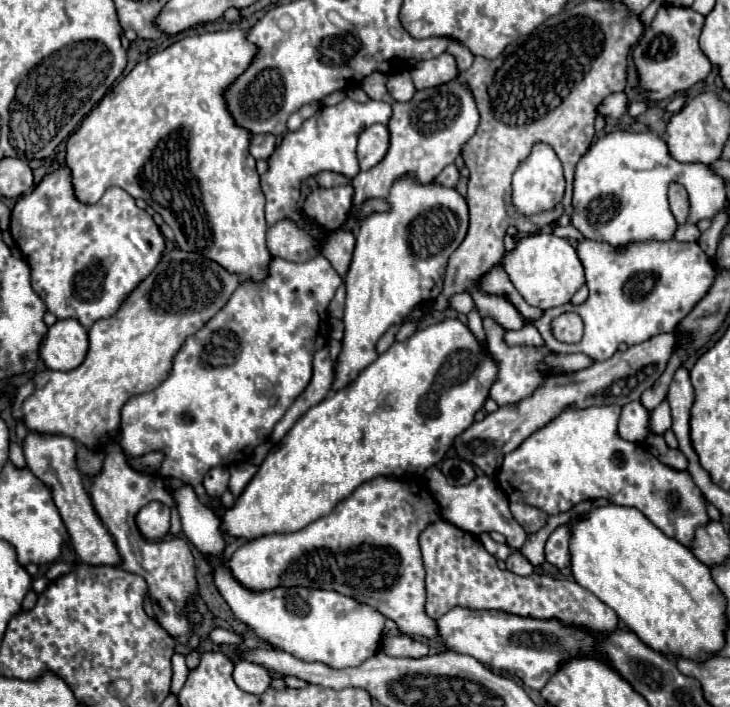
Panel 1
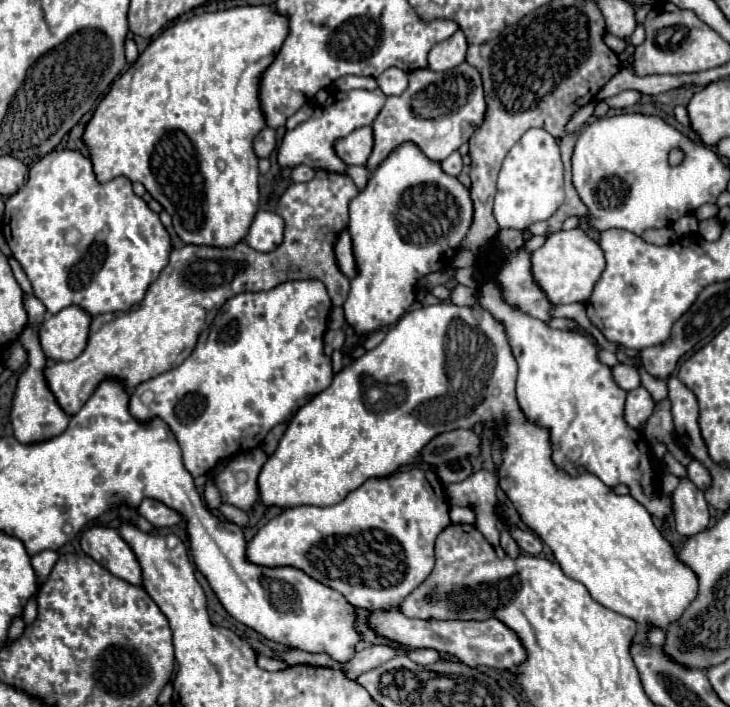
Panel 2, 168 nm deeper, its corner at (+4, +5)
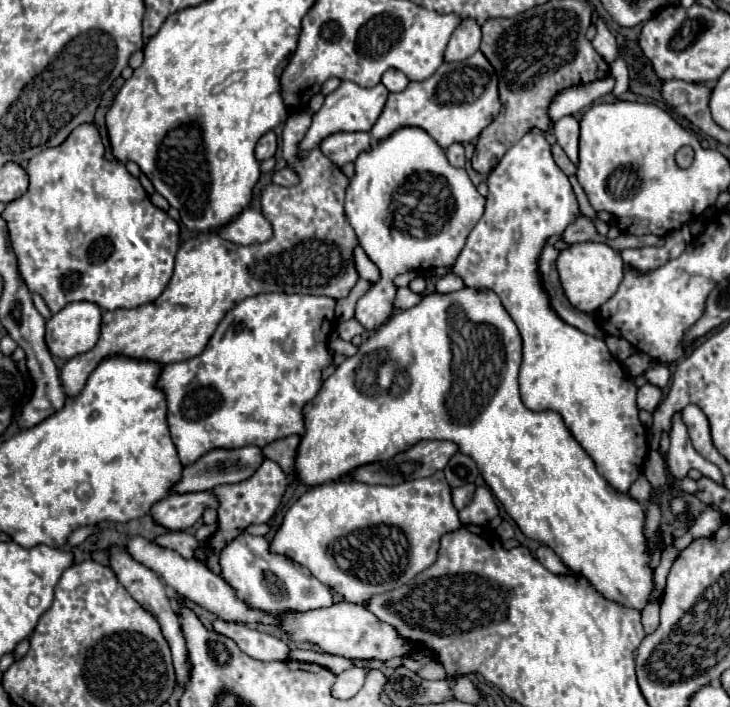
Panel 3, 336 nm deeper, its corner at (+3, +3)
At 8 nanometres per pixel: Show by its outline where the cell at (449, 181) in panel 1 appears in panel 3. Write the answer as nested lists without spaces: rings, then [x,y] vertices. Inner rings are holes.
[[[454,143],[454,145],[450,145],[448,149],[446,149],[446,157],[448,157],[448,161],[450,161],[450,165],[452,167],[458,167],[458,169],[462,169],[464,167],[464,147],[460,145],[460,143]]]

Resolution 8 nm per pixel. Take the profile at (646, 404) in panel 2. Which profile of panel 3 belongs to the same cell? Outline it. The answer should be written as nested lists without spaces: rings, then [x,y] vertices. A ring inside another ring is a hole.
[[[646,383],[644,387],[638,389],[638,401],[636,403],[638,403],[638,409],[652,413],[656,409],[656,405],[660,403],[660,399],[662,399],[662,391],[658,387]]]

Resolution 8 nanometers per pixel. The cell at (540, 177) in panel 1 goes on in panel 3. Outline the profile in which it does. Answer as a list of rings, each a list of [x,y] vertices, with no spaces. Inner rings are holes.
[[[526,133],[510,151],[506,151],[506,155],[504,155],[502,161],[498,163],[498,167],[490,171],[490,175],[488,175],[486,211],[484,211],[482,219],[478,221],[478,225],[476,225],[476,227],[472,229],[472,233],[468,235],[466,247],[464,247],[462,253],[458,255],[456,263],[452,265],[452,271],[454,271],[456,275],[460,275],[462,281],[464,281],[468,287],[474,287],[474,289],[486,287],[486,289],[494,291],[494,293],[500,297],[500,301],[502,301],[502,305],[506,307],[506,311],[510,313],[510,317],[514,319],[514,323],[516,323],[516,327],[518,327],[518,331],[520,331],[520,337],[522,337],[522,365],[520,365],[520,397],[522,397],[522,403],[524,403],[530,411],[554,411],[554,413],[558,413],[558,415],[562,417],[562,421],[566,423],[568,431],[572,433],[572,437],[582,445],[582,449],[584,449],[584,451],[592,457],[592,461],[596,463],[596,471],[598,471],[614,489],[626,493],[628,487],[638,479],[640,469],[642,469],[642,457],[646,457],[646,453],[648,453],[648,445],[646,445],[646,427],[644,427],[644,425],[640,423],[640,419],[638,419],[636,387],[632,385],[632,377],[624,371],[624,367],[620,365],[620,361],[618,361],[616,357],[610,355],[610,351],[606,349],[606,343],[604,343],[602,339],[596,339],[596,337],[592,337],[592,335],[582,333],[582,331],[576,329],[576,327],[566,325],[566,323],[552,311],[552,307],[550,307],[550,303],[548,303],[548,295],[544,293],[544,289],[542,289],[542,285],[540,285],[540,279],[538,279],[538,273],[536,273],[536,261],[538,261],[538,253],[540,253],[544,241],[546,241],[548,237],[552,237],[552,235],[560,235],[560,233],[566,229],[566,225],[568,225],[570,221],[574,221],[574,217],[576,217],[578,213],[580,213],[580,209],[578,209],[578,201],[576,201],[574,191],[572,191],[572,185],[570,185],[568,177],[560,171],[560,167],[554,163],[552,151],[550,151],[550,143],[546,141],[546,137],[544,137],[542,133]]]

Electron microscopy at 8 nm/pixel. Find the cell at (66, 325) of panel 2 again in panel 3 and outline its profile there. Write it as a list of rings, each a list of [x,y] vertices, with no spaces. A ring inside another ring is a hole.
[[[68,303],[46,323],[46,345],[52,355],[72,359],[90,351],[100,335],[102,311],[96,303]]]

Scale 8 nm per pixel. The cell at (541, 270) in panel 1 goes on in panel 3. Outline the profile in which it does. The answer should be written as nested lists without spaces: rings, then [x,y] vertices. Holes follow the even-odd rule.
[[[600,241],[572,243],[566,249],[562,249],[556,259],[560,285],[566,293],[566,297],[570,299],[570,303],[576,309],[580,309],[584,313],[596,311],[604,301],[608,301],[614,295],[614,291],[618,289],[618,285],[622,281],[622,267],[624,267],[622,257],[616,255],[616,251],[612,247],[608,247],[606,243],[600,243]]]

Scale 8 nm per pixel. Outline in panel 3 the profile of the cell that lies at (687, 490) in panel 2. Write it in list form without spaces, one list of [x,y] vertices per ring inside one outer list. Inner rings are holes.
[[[680,413],[674,415],[674,425],[670,431],[670,451],[668,451],[666,461],[668,461],[668,473],[674,483],[684,479],[690,469],[706,471],[710,467],[708,461],[694,451],[690,437],[686,433],[686,427],[680,421]]]

